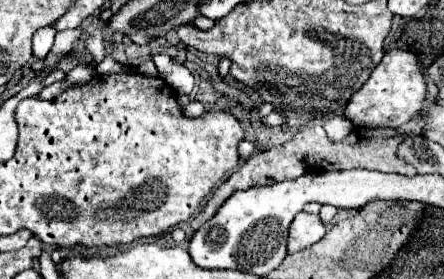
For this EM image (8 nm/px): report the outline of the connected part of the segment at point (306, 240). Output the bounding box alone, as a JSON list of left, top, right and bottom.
[287,210,327,252]

